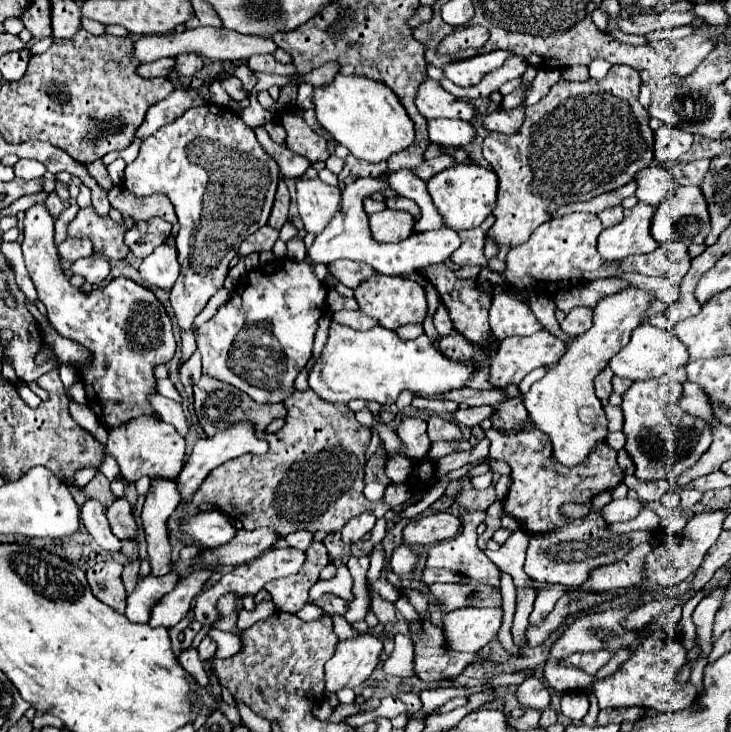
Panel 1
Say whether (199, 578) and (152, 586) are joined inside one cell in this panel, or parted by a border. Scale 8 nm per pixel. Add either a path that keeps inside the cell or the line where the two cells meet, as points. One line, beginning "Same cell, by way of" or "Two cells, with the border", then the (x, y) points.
Two cells, with the border (148, 623), (152, 607), (164, 595), (167, 595), (174, 589), (181, 577)

